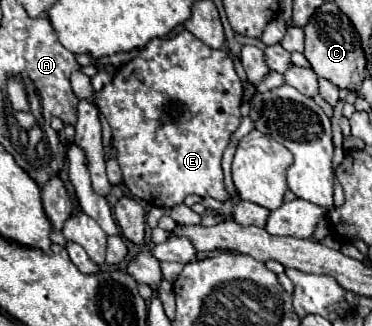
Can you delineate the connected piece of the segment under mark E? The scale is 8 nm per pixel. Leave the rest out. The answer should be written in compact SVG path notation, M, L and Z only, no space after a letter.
M181 31L167 39L151 39L139 55L117 69L113 81L95 95L95 103L113 131L113 147L123 179L133 197L155 207L171 209L191 193L227 201L221 155L231 133L241 123L241 79L233 69L233 61L225 49L211 49L189 31Z

